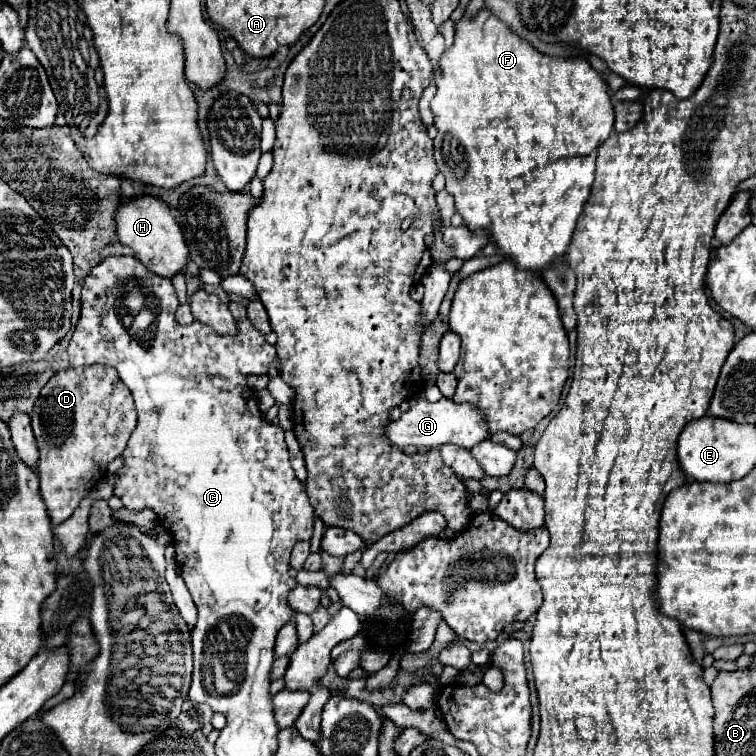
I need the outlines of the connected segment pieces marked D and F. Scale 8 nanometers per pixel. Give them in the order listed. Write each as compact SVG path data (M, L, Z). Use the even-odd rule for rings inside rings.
M108 365L60 369L40 391L32 411L32 429L40 451L36 465L40 495L52 525L60 525L106 477L108 463L124 451L130 433L136 429L134 399Z
M480 9L480 13L474 19L462 17L456 25L456 39L450 49L446 49L438 61L442 67L442 77L436 79L438 93L432 99L432 113L434 113L434 125L438 129L438 135L434 139L434 159L438 165L438 171L446 177L446 191L456 201L456 213L462 215L464 225L470 231L484 229L490 233L490 241L498 247L502 255L508 255L512 263L526 271L546 271L554 265L556 259L566 255L566 249L570 245L576 221L582 213L584 203L590 197L592 183L594 183L594 167L598 157L598 147L608 139L610 131L614 129L614 109L608 95L608 87L602 81L602 77L590 67L586 59L562 59L562 57L548 57L538 51L534 51L524 39L520 39L506 23L496 19L488 9Z

